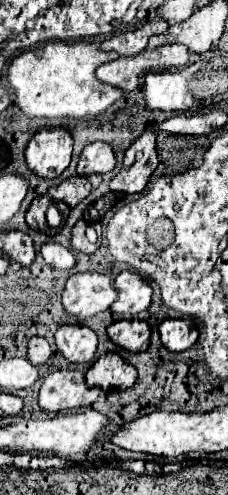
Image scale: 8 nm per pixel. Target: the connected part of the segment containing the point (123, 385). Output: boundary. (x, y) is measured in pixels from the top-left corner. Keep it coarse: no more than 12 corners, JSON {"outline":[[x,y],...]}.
{"outline":[[102,355],[86,373],[88,387],[124,391],[136,369],[118,355]]}

